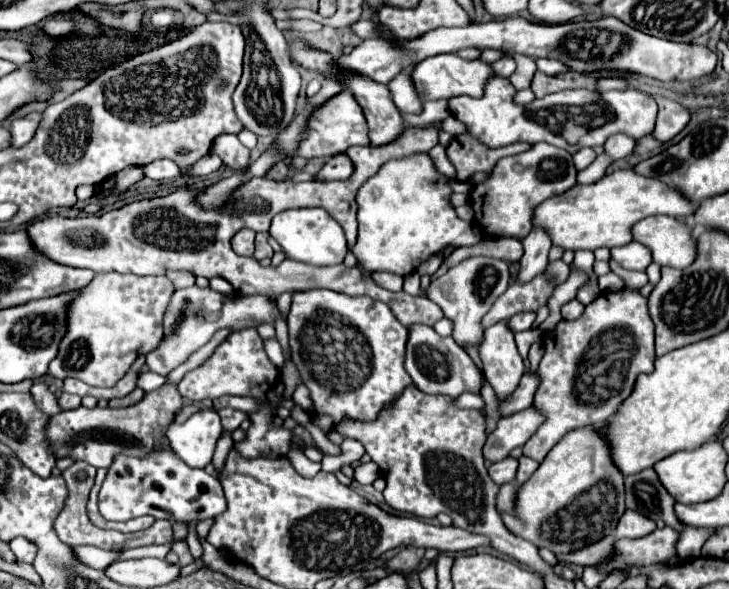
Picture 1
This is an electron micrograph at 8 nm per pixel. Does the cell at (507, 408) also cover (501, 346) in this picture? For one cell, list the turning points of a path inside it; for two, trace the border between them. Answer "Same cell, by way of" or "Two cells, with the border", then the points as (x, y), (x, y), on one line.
Two cells, with the border (499, 401), (506, 400), (512, 395), (515, 388), (518, 388), (522, 375), (525, 375), (525, 373)

